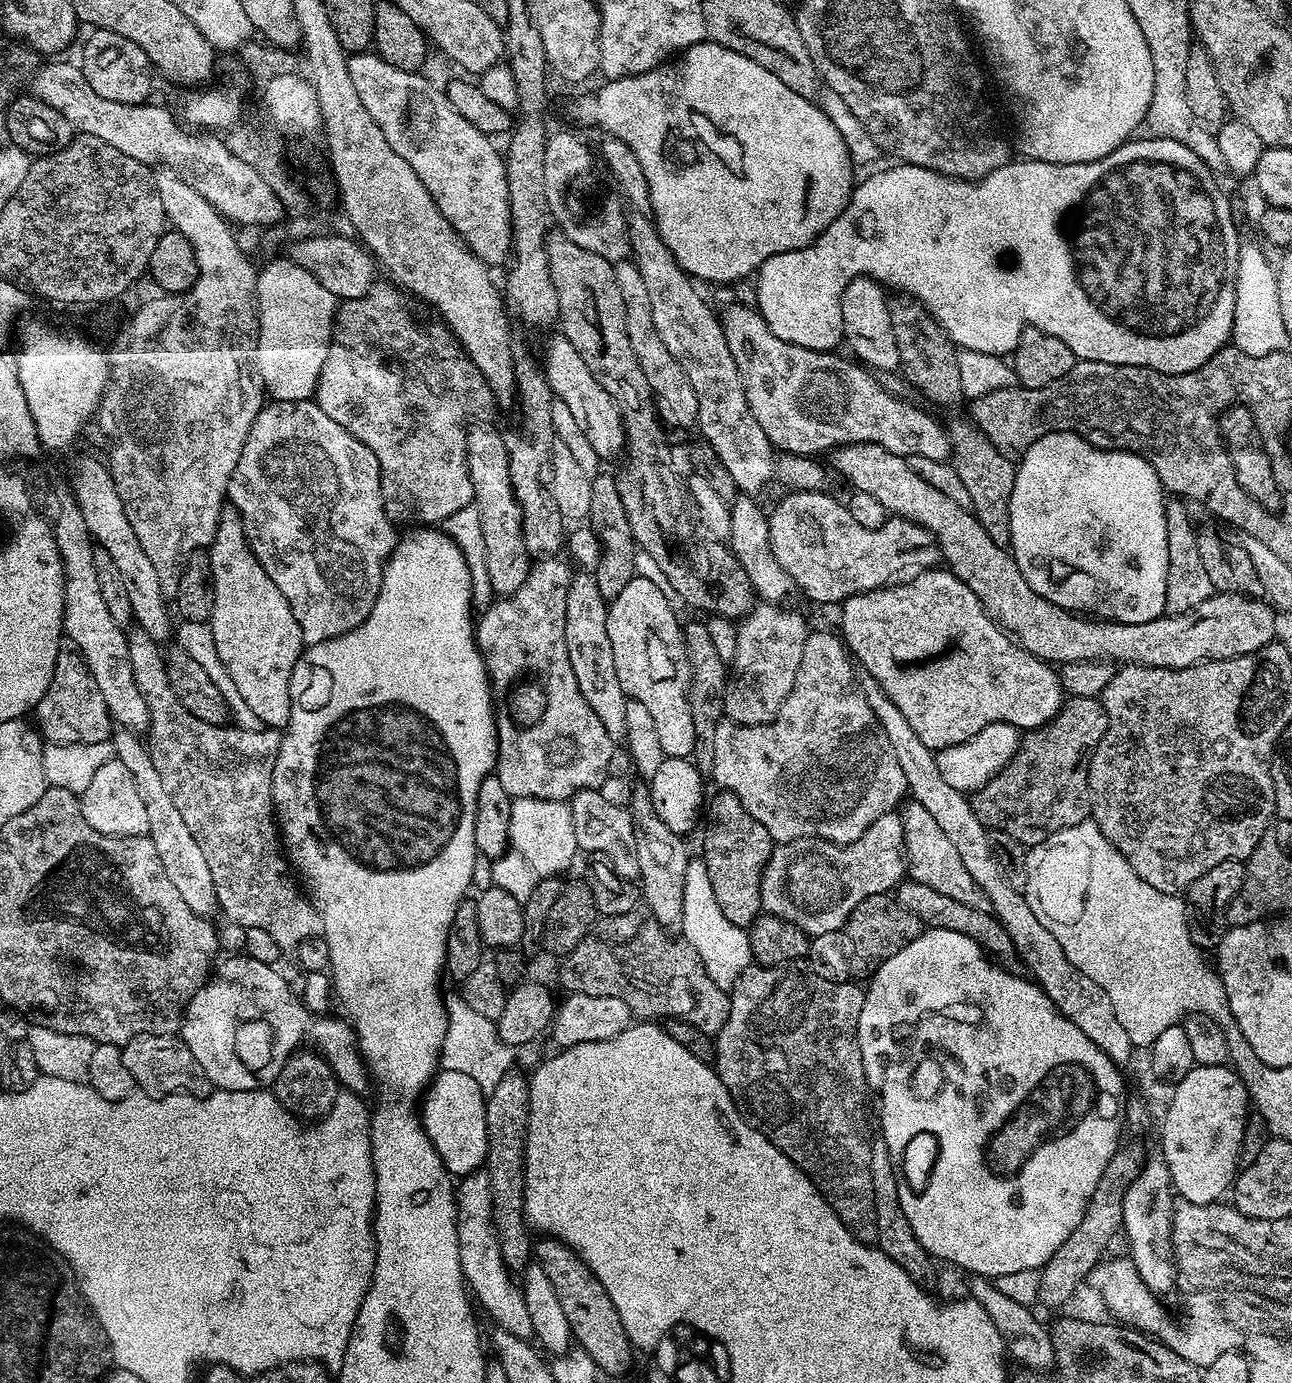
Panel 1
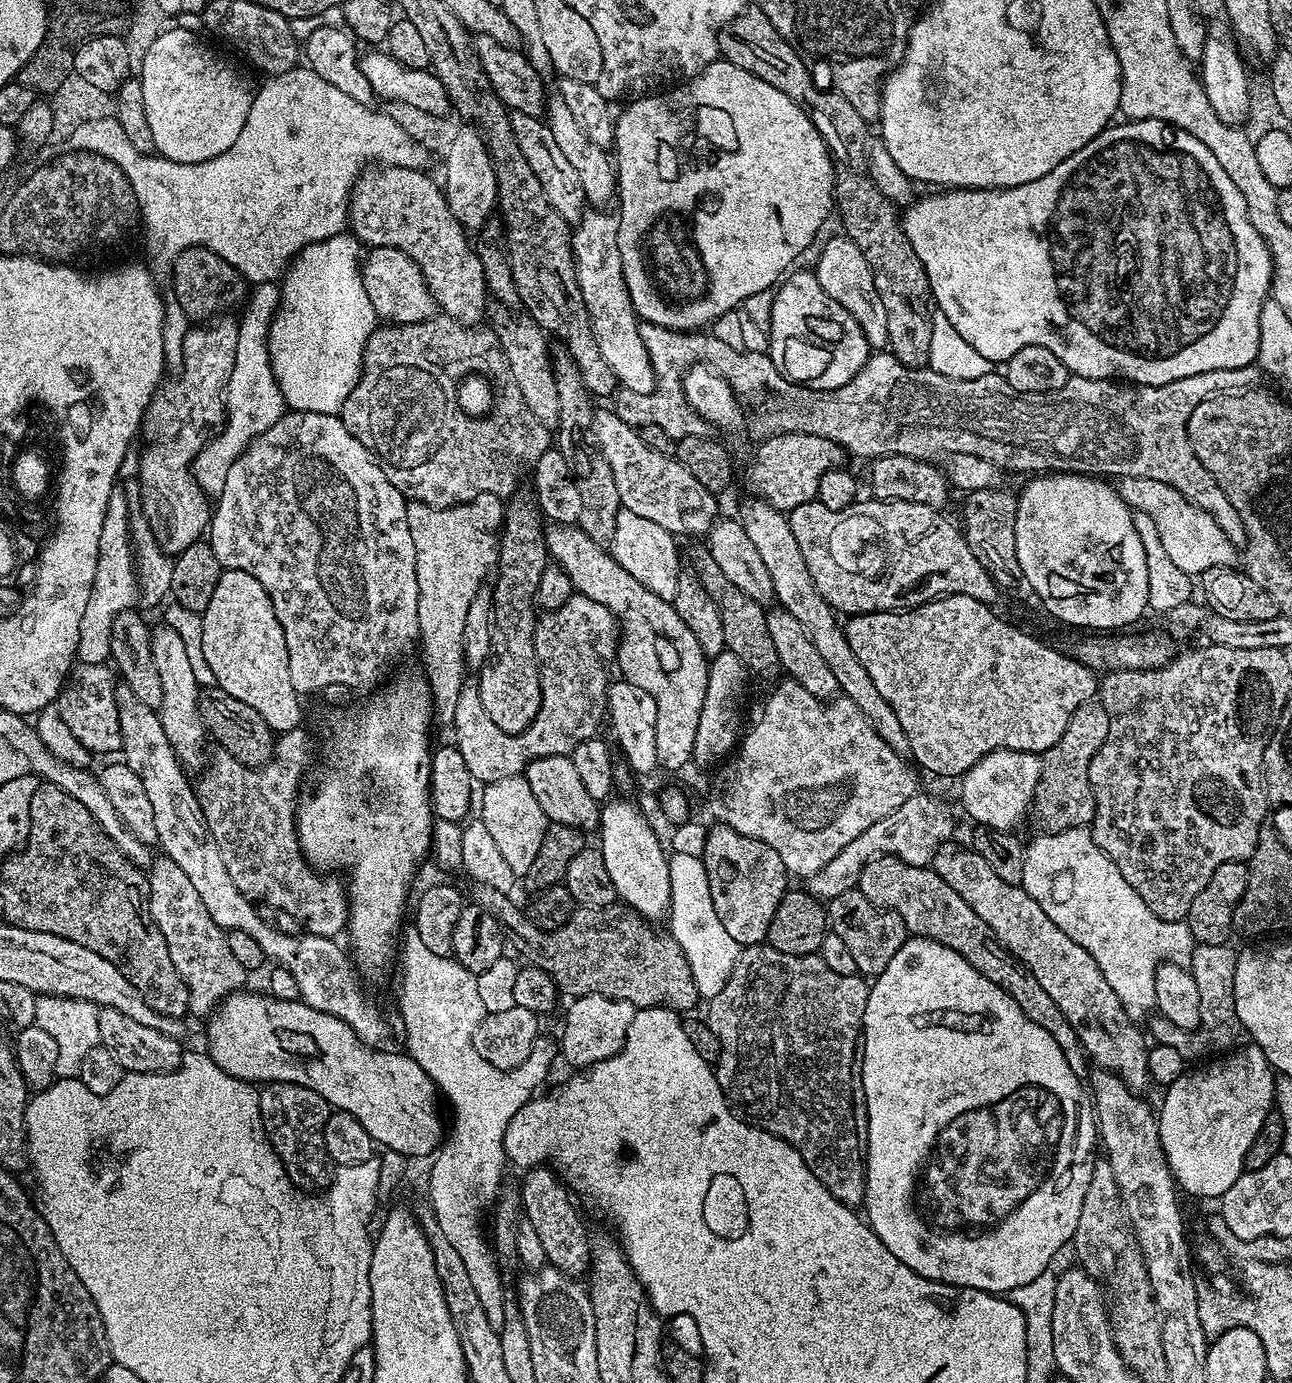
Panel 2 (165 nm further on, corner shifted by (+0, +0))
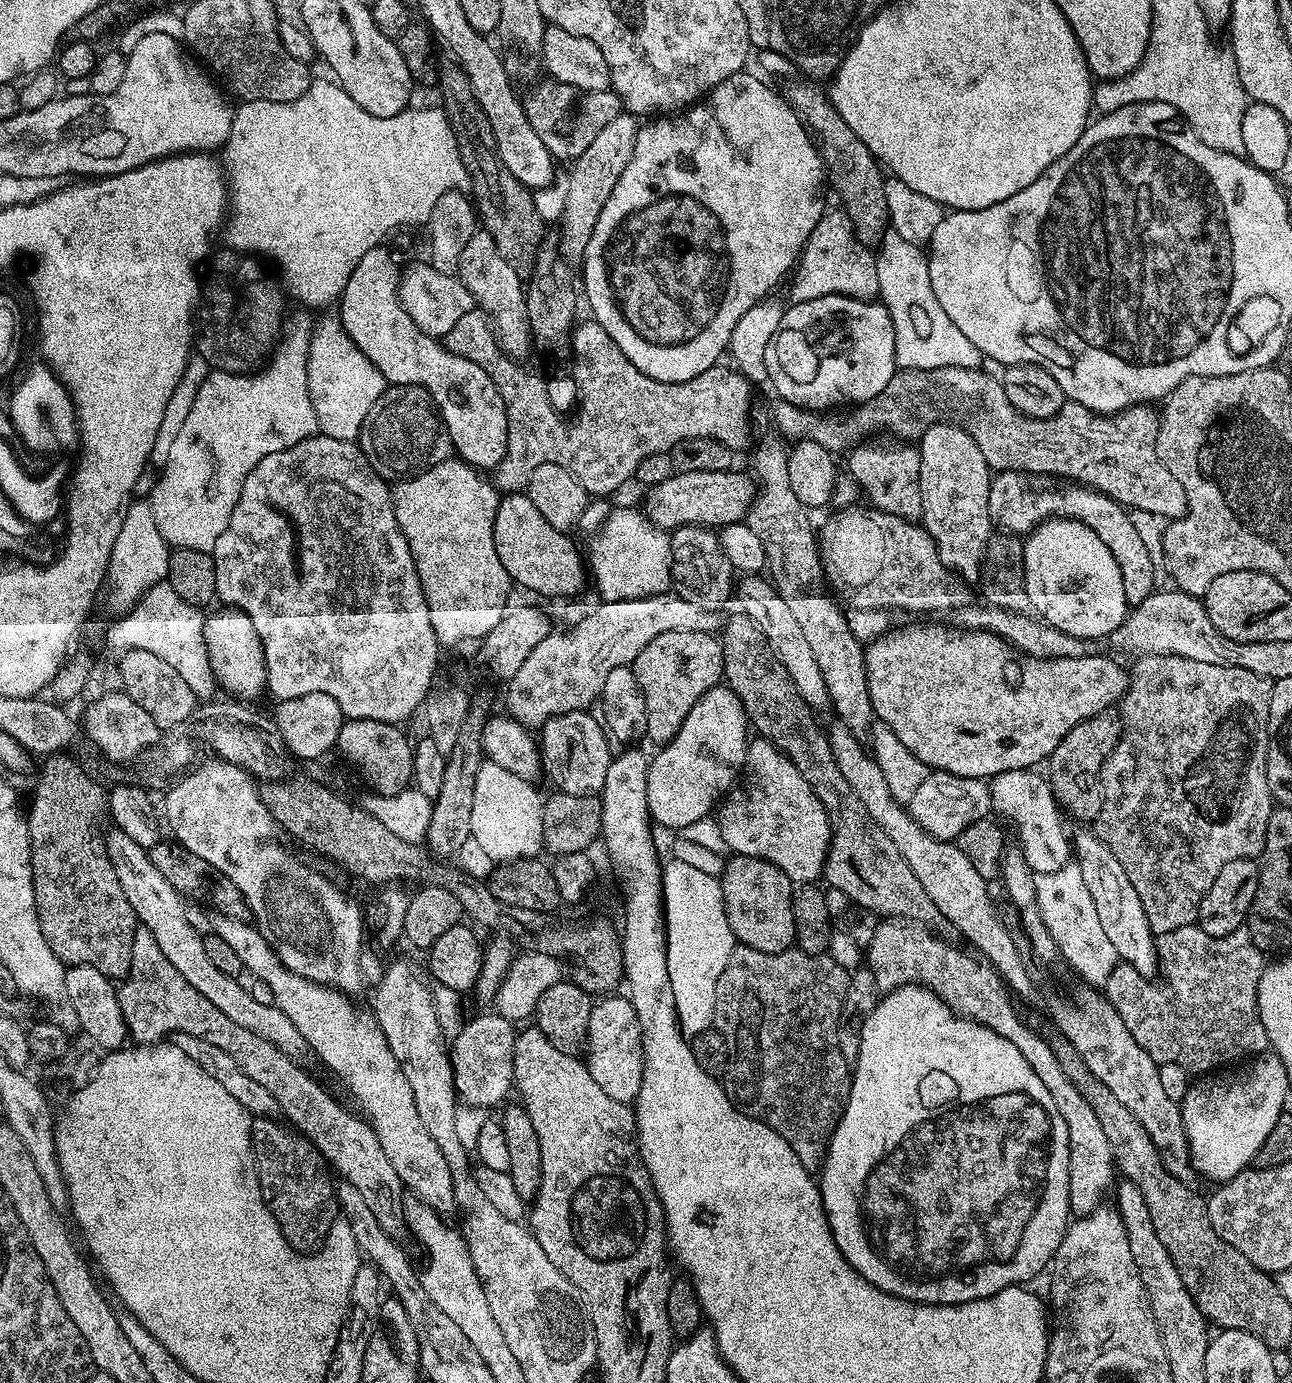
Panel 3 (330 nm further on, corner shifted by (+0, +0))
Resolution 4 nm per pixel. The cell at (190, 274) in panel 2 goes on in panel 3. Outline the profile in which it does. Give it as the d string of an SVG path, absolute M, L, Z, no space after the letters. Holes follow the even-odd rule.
M235 250L223 251L211 257L212 269L208 280L206 276L202 303L194 320L194 348L209 369L251 374L261 367L281 335L286 293L275 275L264 273L259 259Z

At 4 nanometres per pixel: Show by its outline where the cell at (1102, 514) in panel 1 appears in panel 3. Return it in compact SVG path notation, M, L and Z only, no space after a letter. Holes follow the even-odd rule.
M1053 518L1039 524L1024 540L1024 573L1026 594L1030 594L1031 611L1045 624L1054 626L1079 640L1099 641L1106 638L1128 617L1130 605L1126 602L1126 590L1122 590L1122 570L1114 562L1110 548L1090 526L1077 520Z

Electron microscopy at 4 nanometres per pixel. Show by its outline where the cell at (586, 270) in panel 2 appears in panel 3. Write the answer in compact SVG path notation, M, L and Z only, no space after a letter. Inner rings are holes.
M621 114L610 118L602 130L586 150L571 165L572 173L568 176L568 189L564 192L564 213L560 216L560 236L558 247L561 256L569 262L576 262L583 257L586 242L590 242L590 234L594 232L594 222L598 222L598 214L602 214L602 206L606 206L606 198L610 198L610 190L614 190L622 170L626 170L626 162L630 162L630 154L634 154L634 138L638 127L637 117Z

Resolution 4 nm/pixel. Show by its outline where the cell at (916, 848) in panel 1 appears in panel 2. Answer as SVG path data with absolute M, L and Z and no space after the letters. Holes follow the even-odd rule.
M956 843L940 845L930 865L932 871L938 874L938 878L942 878L942 882L946 882L946 886L953 888L966 901L966 906L970 906L970 910L974 910L974 914L978 914L978 918L982 918L982 922L990 926L996 940L1006 949L1009 956L1023 964L1030 974L1034 974L1038 986L1042 986L1042 990L1046 990L1046 994L1054 998L1054 1006L1062 1010L1066 1022L1076 1032L1076 1037L1080 1039L1080 1044L1090 1057L1091 1063L1105 1072L1113 1072L1133 1092L1143 1093L1143 1088L1149 1087L1150 1084L1149 1045L1144 1044L1143 1034L1136 1029L1137 1021L1129 1016L1118 994L1110 990L1110 982L1106 982L1102 970L1098 970L1098 962L1094 962L1094 958L1090 958L1090 954L1082 950L1082 946L1078 946L1078 942L1074 942L1070 934L1058 930L1058 926L1054 926L1054 922L1046 918L1046 910L1042 910L1042 906L1038 906L1038 902L1034 902L1034 898L1026 894L1023 886L998 878L997 872L987 864L986 858L982 858L982 854L975 852L971 846L964 845L963 848Z

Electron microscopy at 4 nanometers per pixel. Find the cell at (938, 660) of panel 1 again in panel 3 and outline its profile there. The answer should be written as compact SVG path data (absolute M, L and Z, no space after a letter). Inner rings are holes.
M948 622L895 628L864 649L872 711L929 770L984 780L1010 770L1035 769L1078 722L1119 705L1128 688L1126 668L1103 654L1037 660L1017 652L1001 636L978 628L958 628Z

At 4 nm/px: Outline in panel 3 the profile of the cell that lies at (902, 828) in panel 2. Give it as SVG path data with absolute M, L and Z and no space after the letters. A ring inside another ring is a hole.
M929 771L926 782L918 786L914 798L906 801L909 814L930 834L939 840L955 841L966 826L970 826L976 820L985 819L992 812L992 789L984 780L978 778L966 778L949 772Z

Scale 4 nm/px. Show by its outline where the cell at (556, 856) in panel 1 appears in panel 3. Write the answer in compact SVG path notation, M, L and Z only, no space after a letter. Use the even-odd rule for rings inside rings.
M484 762L478 770L470 811L471 839L482 846L485 854L490 854L493 862L531 860L541 855L544 800L536 788L535 783L489 762Z

